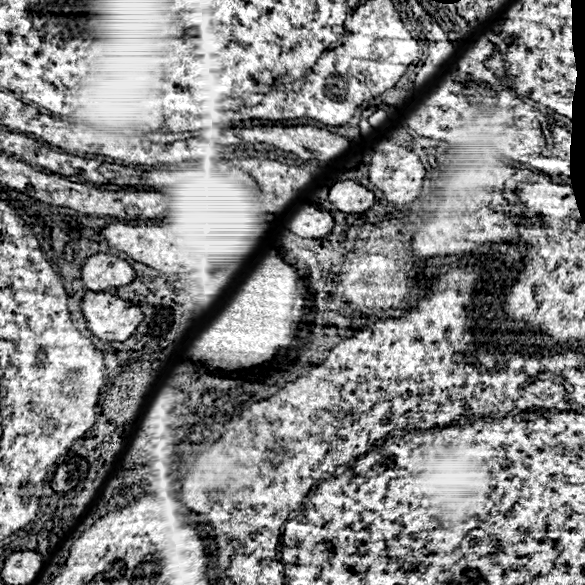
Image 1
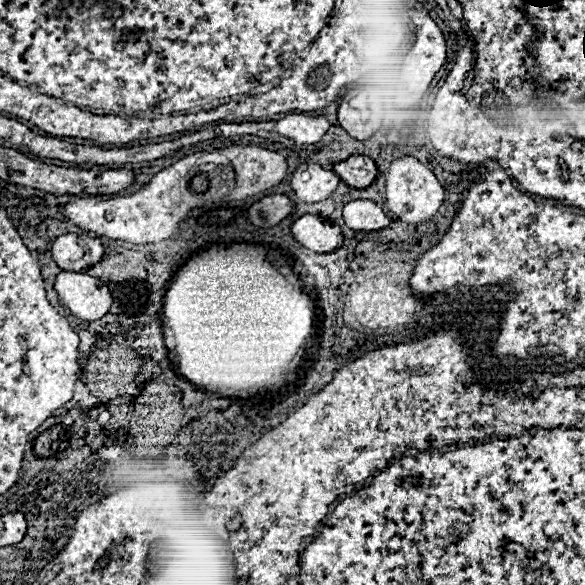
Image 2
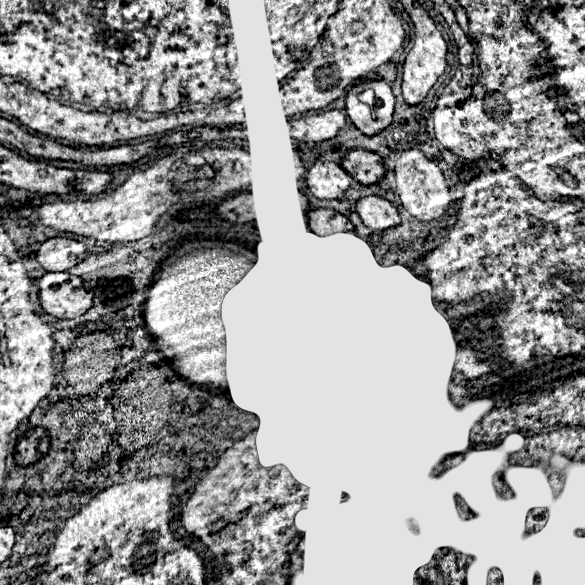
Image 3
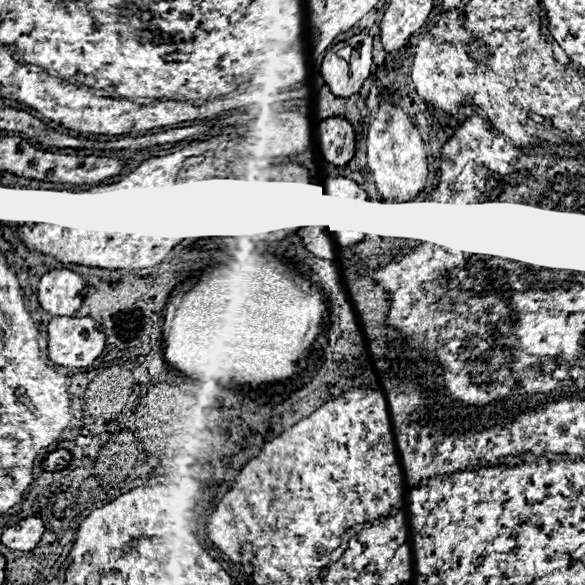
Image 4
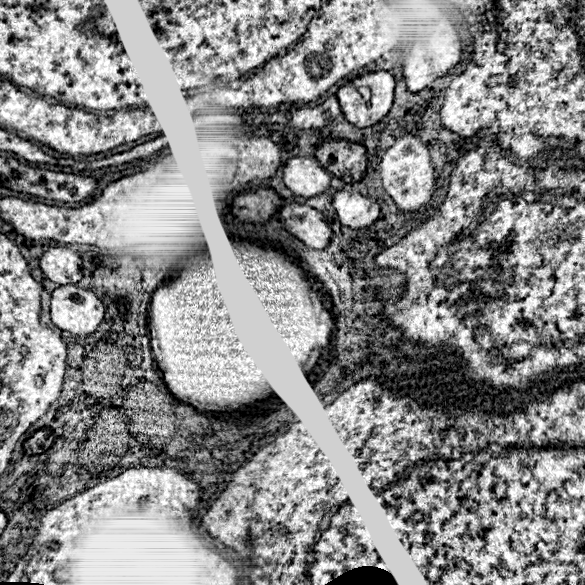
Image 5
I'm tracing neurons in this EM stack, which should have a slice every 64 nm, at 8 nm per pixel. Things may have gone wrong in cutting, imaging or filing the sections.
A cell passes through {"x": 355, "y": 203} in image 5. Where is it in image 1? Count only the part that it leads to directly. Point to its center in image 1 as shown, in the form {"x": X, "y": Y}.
{"x": 355, "y": 198}

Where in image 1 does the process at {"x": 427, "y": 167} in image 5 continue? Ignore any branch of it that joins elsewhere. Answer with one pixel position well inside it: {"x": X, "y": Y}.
{"x": 397, "y": 171}

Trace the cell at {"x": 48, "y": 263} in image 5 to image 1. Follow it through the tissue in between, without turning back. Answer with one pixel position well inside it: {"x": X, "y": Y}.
{"x": 100, "y": 272}

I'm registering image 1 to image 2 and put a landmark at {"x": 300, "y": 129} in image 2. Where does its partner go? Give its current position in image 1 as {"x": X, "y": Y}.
{"x": 320, "y": 141}

